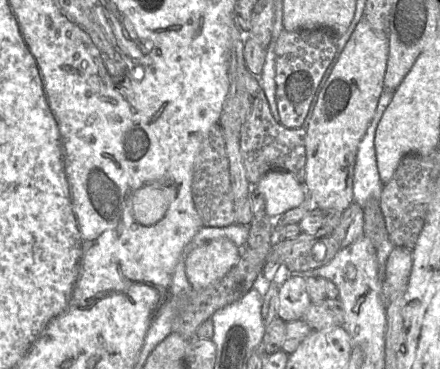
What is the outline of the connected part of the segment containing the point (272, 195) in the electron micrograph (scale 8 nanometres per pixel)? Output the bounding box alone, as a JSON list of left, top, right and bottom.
[253,171,309,220]

